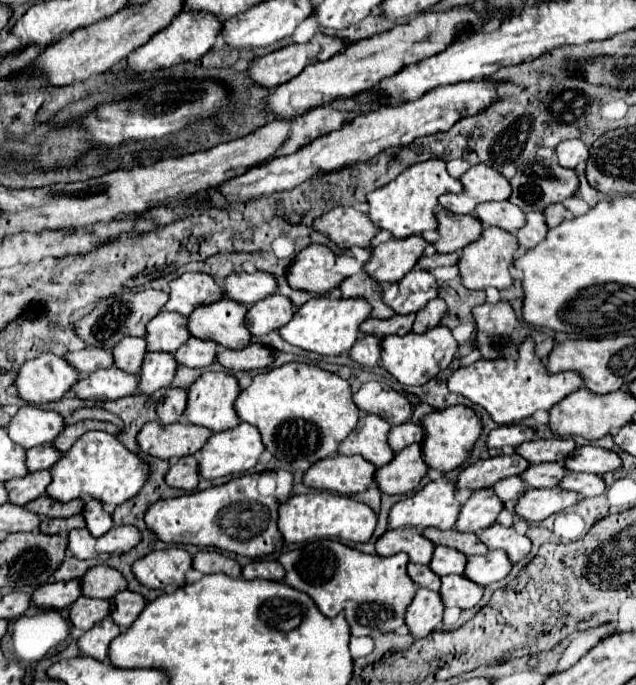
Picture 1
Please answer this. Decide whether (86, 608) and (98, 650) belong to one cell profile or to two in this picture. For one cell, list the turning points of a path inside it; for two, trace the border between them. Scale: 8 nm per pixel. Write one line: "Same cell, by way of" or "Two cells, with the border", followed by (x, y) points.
Two cells, with the border (84, 632), (90, 631), (96, 624), (99, 624), (99, 621), (103, 621), (105, 617), (110, 616)

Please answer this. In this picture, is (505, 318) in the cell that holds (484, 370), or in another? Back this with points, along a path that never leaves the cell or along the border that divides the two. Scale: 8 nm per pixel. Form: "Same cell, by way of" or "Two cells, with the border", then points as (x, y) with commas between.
Two cells, with the border (482, 358), (488, 360), (497, 360), (500, 358), (517, 357), (518, 348), (528, 338), (531, 338), (535, 342), (535, 355), (539, 359), (545, 360)

